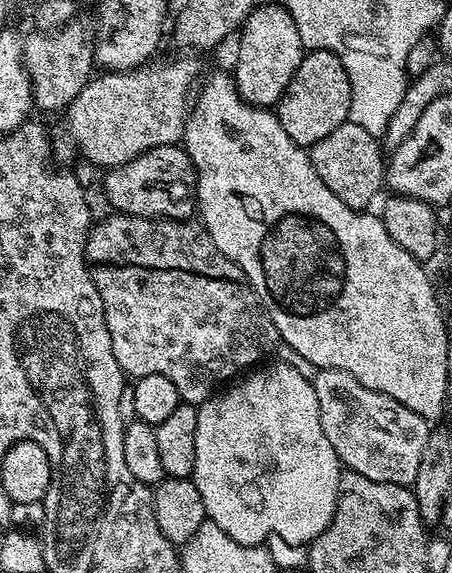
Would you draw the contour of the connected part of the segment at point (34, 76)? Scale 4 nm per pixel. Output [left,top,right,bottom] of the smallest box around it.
[23,33,95,112]

